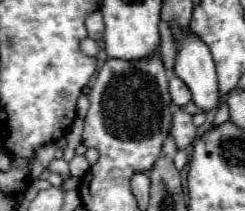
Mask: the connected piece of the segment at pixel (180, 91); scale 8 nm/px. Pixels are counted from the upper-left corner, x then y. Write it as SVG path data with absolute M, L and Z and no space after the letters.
M176 75L170 77L170 97L172 97L172 103L174 103L176 107L182 107L182 105L186 105L186 103L190 101L190 91L188 91L188 87L186 87Z

